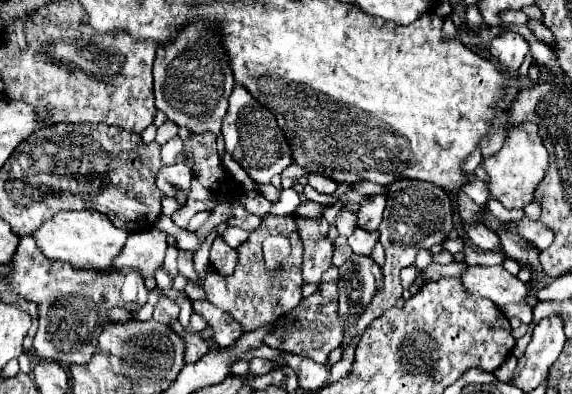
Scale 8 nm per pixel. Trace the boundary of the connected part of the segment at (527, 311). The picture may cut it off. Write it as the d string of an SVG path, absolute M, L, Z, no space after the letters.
M508 304L505 305L502 311L507 318L511 318L511 316L518 316L524 324L530 324L532 321L533 309L529 305L518 304L515 305L515 307L511 307L511 304Z

